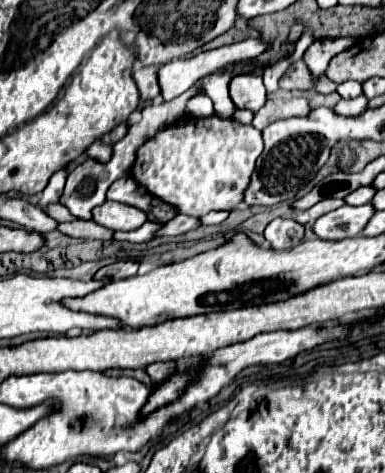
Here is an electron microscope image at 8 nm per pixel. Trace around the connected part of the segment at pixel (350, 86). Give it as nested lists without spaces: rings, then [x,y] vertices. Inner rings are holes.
[[[345,81],[345,83],[337,85],[337,93],[339,93],[343,99],[359,97],[359,95],[361,95],[361,83],[357,83],[357,81]]]

